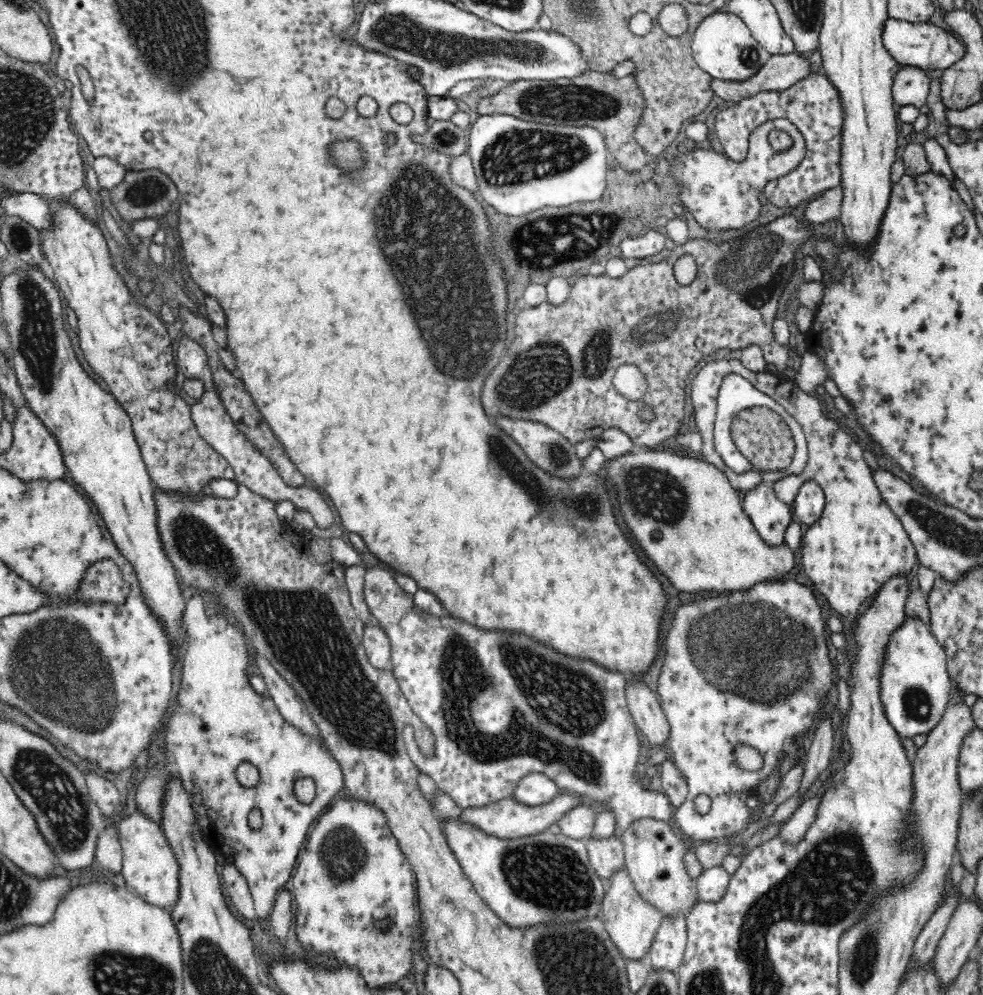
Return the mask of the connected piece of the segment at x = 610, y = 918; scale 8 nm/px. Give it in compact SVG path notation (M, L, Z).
M625 867L614 871L608 882L610 884L602 901L600 916L605 929L616 948L622 953L624 960L647 962L656 931L663 920L662 913L658 912L652 903L640 898L640 893L636 892L636 887Z

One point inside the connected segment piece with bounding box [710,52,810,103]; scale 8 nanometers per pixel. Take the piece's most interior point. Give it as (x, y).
(780, 71)

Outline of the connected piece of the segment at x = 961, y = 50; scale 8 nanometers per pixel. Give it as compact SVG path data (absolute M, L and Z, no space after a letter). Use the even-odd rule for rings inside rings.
M889 18L882 27L882 40L886 50L902 65L918 66L926 70L944 70L965 55L965 45L950 31L933 23L908 22Z

